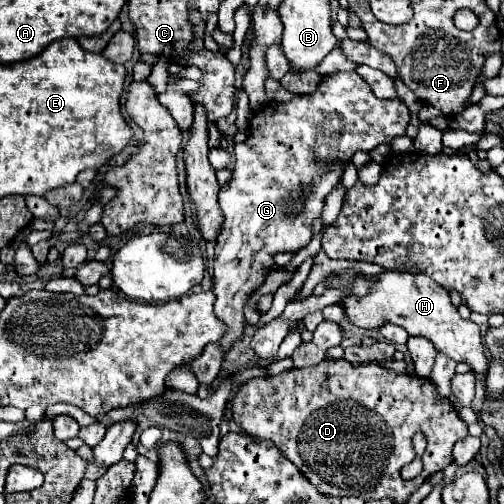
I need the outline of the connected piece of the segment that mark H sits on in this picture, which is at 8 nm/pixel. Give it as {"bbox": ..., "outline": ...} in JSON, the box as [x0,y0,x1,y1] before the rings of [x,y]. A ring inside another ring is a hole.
{"bbox":[323,270,489,378],"outline":[[[343,270],[343,272],[329,274],[327,278],[323,278],[323,284],[325,284],[325,288],[343,288],[349,292],[349,296],[341,298],[339,304],[343,306],[345,316],[353,326],[367,328],[367,330],[377,330],[377,328],[385,326],[387,322],[403,326],[409,332],[409,336],[429,338],[433,342],[433,346],[437,348],[437,352],[445,354],[447,358],[451,358],[455,362],[469,364],[471,372],[475,372],[477,378],[487,374],[489,360],[483,352],[479,326],[471,320],[463,320],[459,316],[457,308],[451,304],[449,294],[439,284],[435,284],[435,280],[431,280],[429,276],[401,272],[401,270],[385,270],[377,276],[365,276],[361,272]],[[357,278],[371,280],[369,292],[365,296],[351,294],[353,282]]]}

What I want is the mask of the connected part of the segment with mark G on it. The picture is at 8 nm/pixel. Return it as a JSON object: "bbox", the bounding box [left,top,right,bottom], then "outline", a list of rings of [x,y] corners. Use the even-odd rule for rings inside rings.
{"bbox":[189,72,411,386],"outline":[[[339,72],[339,74],[323,76],[321,82],[319,82],[319,86],[317,86],[317,90],[311,92],[309,96],[295,96],[295,98],[291,98],[289,102],[281,102],[281,104],[279,104],[279,102],[269,102],[265,108],[261,108],[261,110],[257,110],[257,112],[253,114],[251,124],[249,124],[249,128],[251,128],[249,140],[243,142],[243,144],[239,144],[239,146],[235,146],[233,178],[231,178],[231,182],[219,192],[219,206],[221,206],[221,210],[223,210],[225,222],[223,222],[223,226],[221,226],[221,232],[219,232],[219,236],[217,236],[217,244],[215,244],[213,292],[215,292],[215,296],[217,296],[217,300],[215,300],[215,314],[217,314],[219,320],[223,320],[223,322],[227,324],[229,330],[225,332],[225,336],[223,336],[219,342],[209,344],[209,346],[205,348],[205,352],[203,352],[199,358],[195,358],[195,360],[189,362],[189,366],[193,368],[193,372],[195,372],[195,376],[197,376],[197,380],[199,380],[201,384],[207,384],[207,386],[209,386],[209,384],[217,378],[217,374],[219,374],[219,370],[221,370],[221,362],[223,362],[225,352],[243,336],[243,328],[245,328],[245,326],[243,326],[243,322],[245,322],[245,318],[243,318],[243,308],[245,308],[247,298],[251,296],[251,292],[253,292],[255,288],[259,288],[261,282],[265,280],[267,268],[273,266],[273,254],[277,254],[277,252],[291,252],[291,254],[295,254],[297,250],[301,250],[303,246],[309,244],[309,240],[311,240],[311,236],[313,236],[313,218],[317,218],[317,216],[321,214],[325,196],[331,192],[331,188],[335,186],[335,182],[341,178],[343,168],[345,168],[345,164],[351,160],[351,156],[353,156],[357,150],[369,152],[369,150],[373,150],[373,148],[379,146],[379,144],[391,144],[391,140],[393,140],[395,136],[405,134],[405,128],[407,128],[407,124],[409,124],[409,116],[411,116],[411,114],[409,114],[407,106],[403,104],[403,100],[381,100],[381,98],[377,98],[377,96],[371,92],[371,88],[367,88],[367,84],[363,82],[363,78],[361,78],[359,74],[349,74],[349,72]]]}

